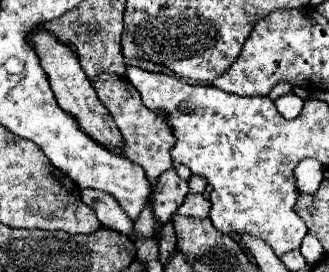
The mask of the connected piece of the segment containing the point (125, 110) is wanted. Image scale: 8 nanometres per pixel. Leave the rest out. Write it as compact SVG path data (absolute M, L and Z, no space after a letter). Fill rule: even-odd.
M98 76L94 82L94 88L98 92L100 102L108 108L108 112L112 114L118 130L124 136L124 156L136 164L140 164L146 170L146 176L150 180L150 184L156 184L158 176L172 168L172 158L170 158L170 150L174 146L174 136L172 130L166 126L166 122L152 110L148 110L142 100L140 94L136 92L136 88L132 88L132 84L128 84L128 80L120 80L118 76Z

